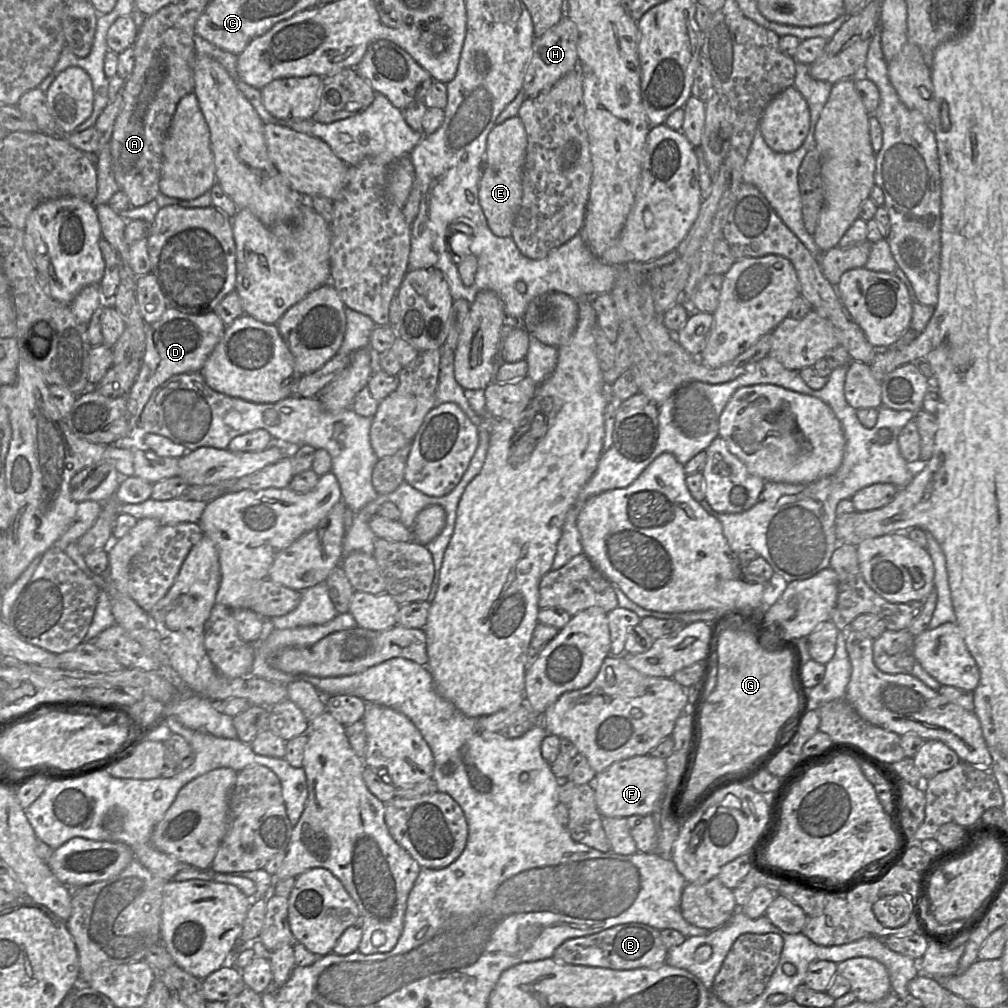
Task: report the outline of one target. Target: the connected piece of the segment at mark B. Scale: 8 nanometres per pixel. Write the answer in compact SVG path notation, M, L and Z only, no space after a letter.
M642 923L620 924L589 936L569 939L556 949L553 957L567 964L614 970L652 968L667 960L668 949L662 942L660 932Z

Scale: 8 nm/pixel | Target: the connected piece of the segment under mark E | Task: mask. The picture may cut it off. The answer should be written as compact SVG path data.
M516 116L495 125L487 138L485 165L479 185L479 203L488 227L498 237L510 237L523 195L523 169L527 135L521 119Z

